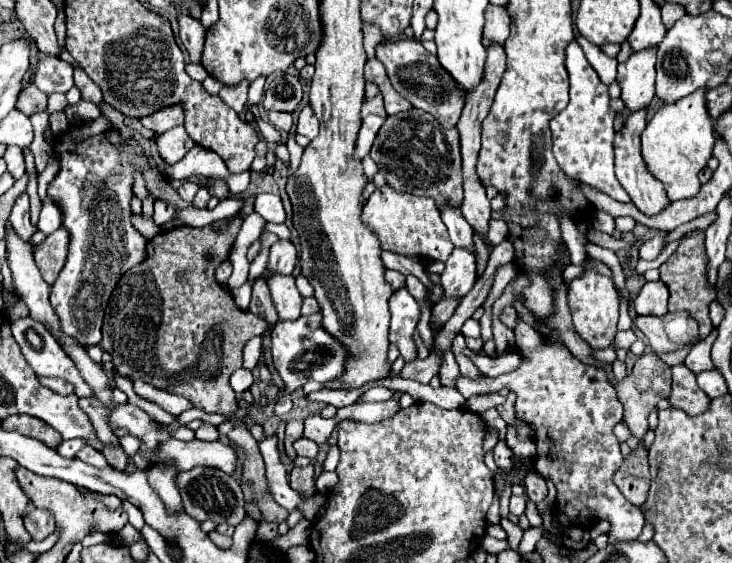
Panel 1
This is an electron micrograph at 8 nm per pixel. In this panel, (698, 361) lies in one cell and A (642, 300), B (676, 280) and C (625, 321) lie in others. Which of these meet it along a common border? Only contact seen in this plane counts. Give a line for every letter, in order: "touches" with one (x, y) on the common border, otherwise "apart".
A: apart
B: touches (695, 343)
C: apart

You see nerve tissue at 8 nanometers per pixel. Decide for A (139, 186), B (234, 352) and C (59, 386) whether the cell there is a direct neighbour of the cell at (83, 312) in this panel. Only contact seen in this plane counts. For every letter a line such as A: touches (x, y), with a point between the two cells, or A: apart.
A: touches (132, 179)
B: touches (113, 289)
C: apart

